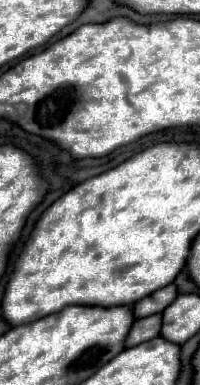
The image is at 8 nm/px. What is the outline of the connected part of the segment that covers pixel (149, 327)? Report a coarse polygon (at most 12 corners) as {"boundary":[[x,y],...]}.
{"boundary":[[160,314],[136,320],[124,348],[148,342],[160,334]]}

